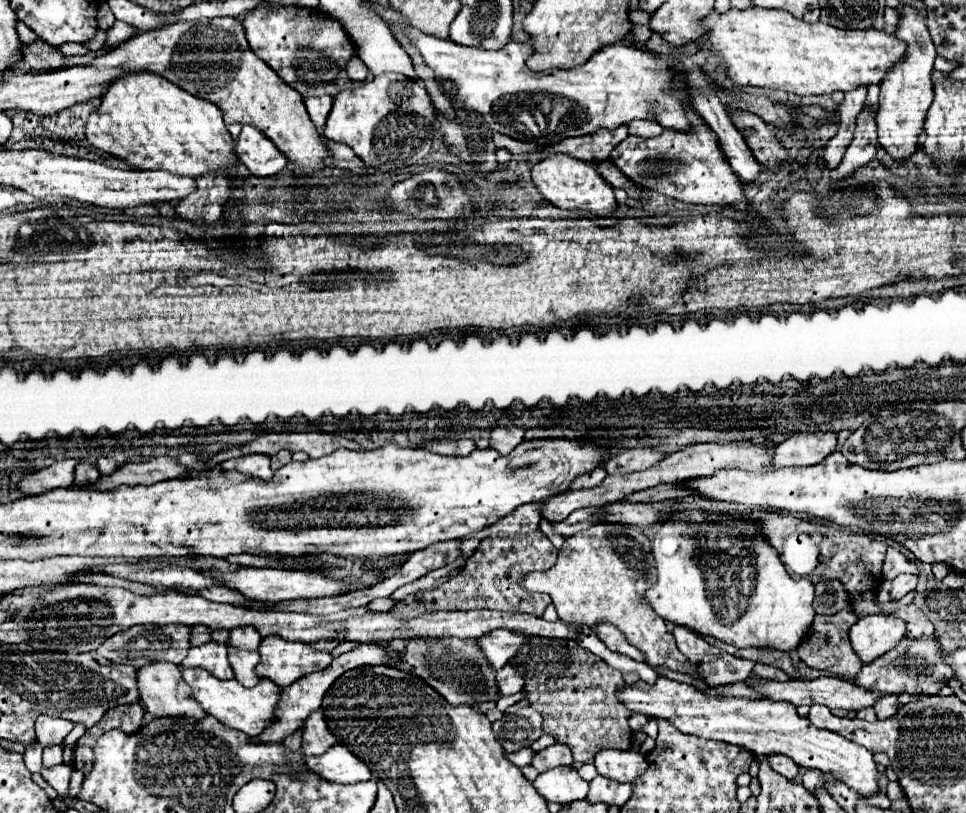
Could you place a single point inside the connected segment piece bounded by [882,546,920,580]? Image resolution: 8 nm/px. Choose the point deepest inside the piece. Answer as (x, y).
(896, 563)

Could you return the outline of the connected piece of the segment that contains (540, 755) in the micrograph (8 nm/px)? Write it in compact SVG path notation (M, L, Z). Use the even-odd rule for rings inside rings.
M558 742L536 752L534 760L532 760L532 766L538 772L546 772L546 770L552 770L556 766L568 766L568 764L574 764L572 752L566 744L558 744Z

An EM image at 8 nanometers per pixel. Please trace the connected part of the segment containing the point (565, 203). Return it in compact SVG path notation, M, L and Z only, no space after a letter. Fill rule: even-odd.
M566 154L550 156L532 168L532 180L540 194L554 206L564 210L584 210L592 218L612 216L618 202L612 186L600 176L600 172L592 164L582 164L582 160L574 160Z

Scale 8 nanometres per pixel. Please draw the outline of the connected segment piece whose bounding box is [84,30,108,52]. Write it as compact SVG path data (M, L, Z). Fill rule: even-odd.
M98 30L96 36L92 40L90 40L90 42L84 44L84 46L86 46L88 50L93 52L108 51L108 48L105 46L105 42L106 42L106 32Z

